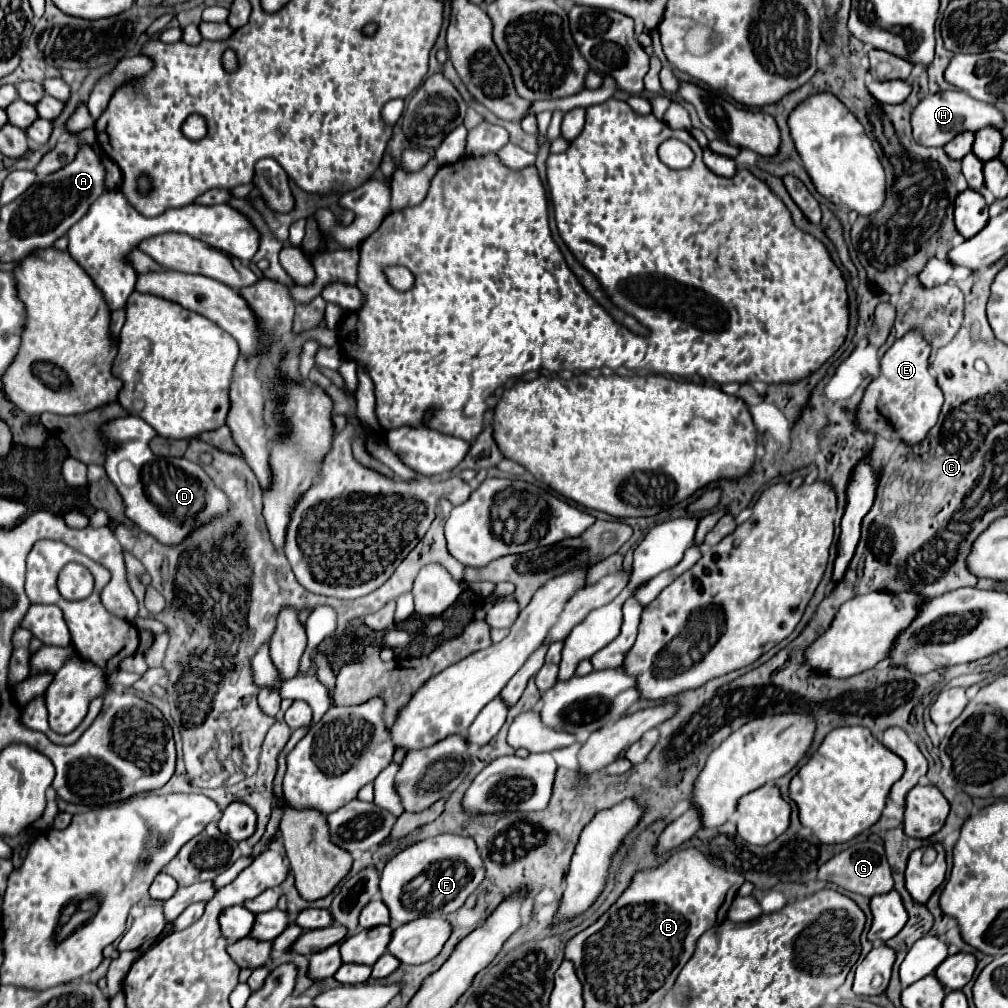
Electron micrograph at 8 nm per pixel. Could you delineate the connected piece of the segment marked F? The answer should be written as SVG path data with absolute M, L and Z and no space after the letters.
M444 833L406 847L386 863L380 877L380 893L390 911L390 925L404 925L434 911L438 915L454 913L484 881L484 875L486 869L472 837Z

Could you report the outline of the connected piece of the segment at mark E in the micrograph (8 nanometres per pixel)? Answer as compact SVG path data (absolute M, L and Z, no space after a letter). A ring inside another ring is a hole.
M908 333L908 337L898 339L882 357L880 361L880 375L874 377L870 381L870 385L864 391L862 401L856 407L856 415L854 415L854 427L858 431L864 433L872 433L876 437L884 437L884 439L900 439L904 445L914 447L918 443L924 441L924 437L928 435L928 431L936 425L942 403L944 403L944 393L938 387L936 379L928 373L928 357L930 357L930 349L928 343L924 341L924 337L920 337L920 333Z

